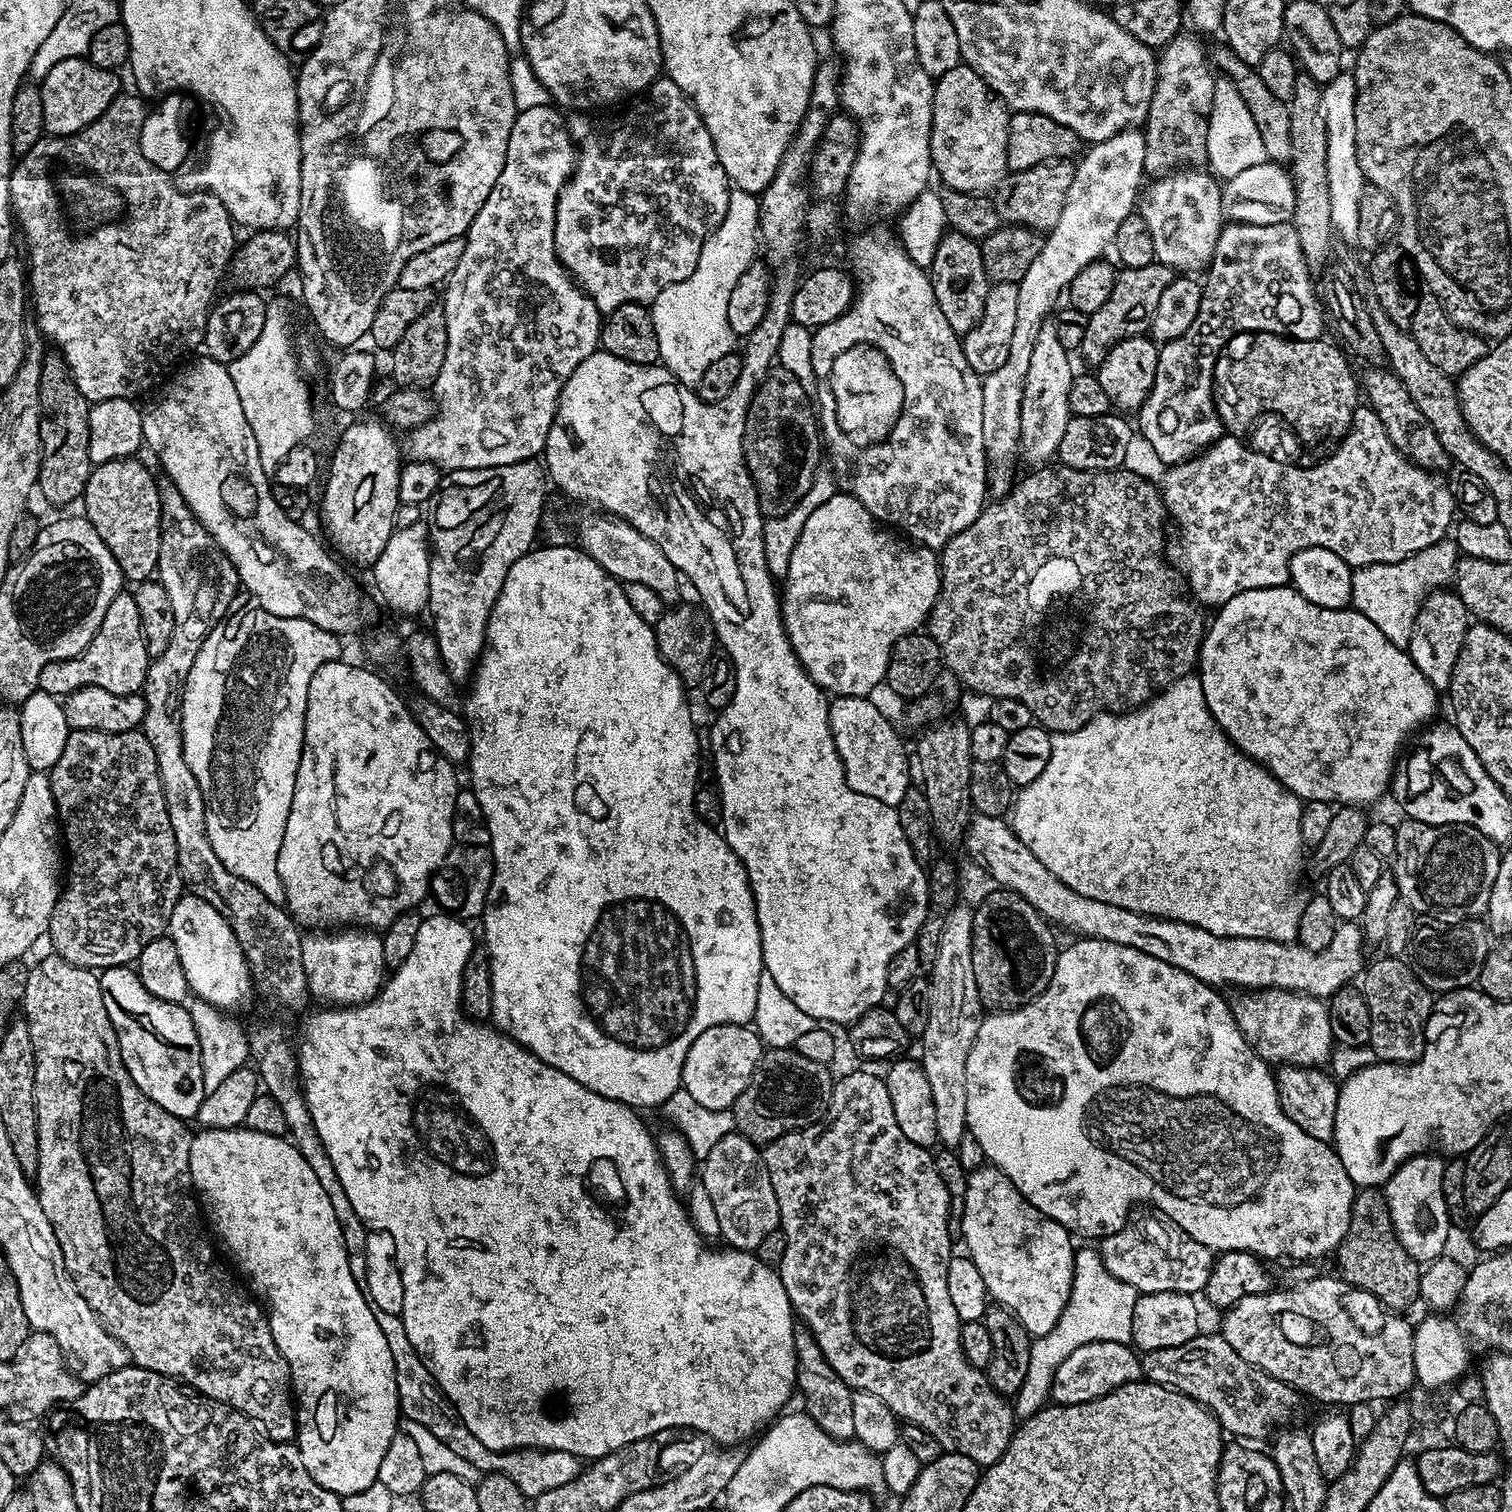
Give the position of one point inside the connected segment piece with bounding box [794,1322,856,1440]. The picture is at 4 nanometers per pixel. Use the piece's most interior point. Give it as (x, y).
(828, 1400)

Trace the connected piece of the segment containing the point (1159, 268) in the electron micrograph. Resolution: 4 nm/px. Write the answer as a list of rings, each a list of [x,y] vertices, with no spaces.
[[[1159,262],[1137,268],[1121,267],[1117,271],[1114,290],[1110,298],[1106,298],[1106,302],[1098,311],[1089,315],[1086,338],[1082,338],[1078,355],[1086,363],[1092,364],[1091,366],[1098,366],[1119,340],[1145,335],[1152,327],[1152,319],[1158,310],[1162,290],[1166,290],[1166,286],[1170,286],[1173,279],[1173,269]]]

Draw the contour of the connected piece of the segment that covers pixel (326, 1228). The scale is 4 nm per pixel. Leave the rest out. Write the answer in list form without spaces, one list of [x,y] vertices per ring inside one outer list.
[[[241,1126],[241,1127],[238,1127],[238,1128],[205,1128],[205,1129],[203,1129],[203,1130],[200,1130],[200,1131],[197,1131],[197,1132],[196,1132],[196,1133],[195,1133],[195,1135],[193,1135],[193,1137],[192,1137],[192,1141],[191,1141],[191,1142],[190,1142],[190,1174],[191,1174],[191,1175],[192,1175],[192,1186],[193,1186],[193,1189],[194,1189],[194,1192],[195,1192],[195,1195],[196,1195],[196,1196],[197,1196],[197,1197],[198,1197],[198,1204],[199,1204],[199,1207],[200,1207],[200,1208],[201,1208],[201,1209],[202,1209],[202,1212],[203,1212],[203,1215],[204,1215],[204,1216],[205,1216],[205,1217],[206,1217],[206,1220],[207,1220],[207,1216],[206,1216],[206,1215],[208,1215],[208,1220],[209,1220],[209,1222],[210,1222],[210,1223],[212,1223],[212,1228],[213,1228],[213,1230],[214,1230],[214,1231],[216,1231],[216,1236],[217,1236],[217,1238],[218,1238],[218,1239],[220,1239],[220,1244],[221,1244],[221,1246],[222,1246],[222,1247],[224,1247],[224,1248],[225,1248],[225,1250],[226,1250],[226,1251],[228,1251],[228,1256],[229,1256],[229,1258],[230,1258],[230,1259],[232,1259],[232,1260],[233,1260],[233,1262],[234,1262],[234,1263],[236,1263],[236,1268],[237,1268],[237,1269],[236,1269],[236,1268],[235,1268],[235,1271],[236,1271],[236,1272],[237,1272],[237,1273],[239,1273],[239,1275],[240,1275],[240,1276],[241,1276],[241,1277],[243,1277],[243,1276],[242,1276],[242,1275],[244,1275],[244,1276],[245,1276],[245,1278],[246,1278],[246,1279],[248,1279],[248,1280],[249,1280],[249,1282],[250,1282],[250,1283],[252,1283],[252,1284],[253,1284],[253,1286],[254,1286],[254,1287],[256,1287],[256,1288],[257,1288],[257,1290],[258,1290],[258,1291],[260,1291],[260,1292],[261,1292],[261,1294],[262,1294],[262,1295],[264,1295],[264,1296],[268,1296],[268,1304],[267,1304],[267,1303],[266,1303],[266,1308],[267,1308],[267,1311],[268,1311],[268,1313],[267,1313],[267,1318],[268,1318],[268,1325],[269,1325],[269,1326],[270,1326],[270,1330],[271,1330],[271,1331],[272,1331],[272,1337],[273,1337],[273,1338],[274,1338],[274,1342],[275,1342],[275,1343],[276,1343],[276,1345],[277,1345],[277,1346],[278,1346],[278,1350],[279,1350],[279,1351],[280,1351],[280,1353],[281,1353],[281,1354],[283,1354],[283,1355],[284,1355],[284,1357],[285,1357],[285,1358],[286,1358],[286,1362],[287,1362],[287,1363],[288,1363],[288,1369],[289,1369],[289,1370],[290,1370],[290,1374],[291,1374],[291,1375],[292,1375],[292,1386],[291,1386],[291,1389],[292,1389],[292,1391],[293,1391],[293,1393],[294,1393],[294,1404],[295,1404],[295,1407],[296,1407],[296,1408],[297,1408],[297,1409],[298,1409],[298,1411],[297,1411],[297,1414],[296,1414],[296,1438],[295,1438],[295,1443],[296,1443],[296,1444],[297,1444],[297,1445],[298,1445],[298,1447],[299,1447],[299,1449],[300,1449],[300,1457],[301,1457],[301,1458],[302,1458],[302,1466],[306,1466],[306,1470],[307,1470],[307,1471],[308,1471],[308,1473],[309,1473],[309,1474],[310,1474],[310,1478],[314,1478],[314,1482],[318,1482],[318,1486],[322,1486],[322,1487],[323,1487],[323,1488],[325,1488],[325,1489],[326,1489],[326,1490],[330,1490],[330,1491],[331,1491],[331,1492],[333,1492],[333,1494],[335,1494],[335,1495],[336,1495],[336,1496],[338,1496],[338,1497],[341,1497],[341,1498],[343,1498],[343,1497],[346,1497],[346,1496],[349,1496],[349,1495],[350,1495],[350,1494],[358,1494],[358,1493],[359,1493],[359,1492],[361,1492],[361,1491],[362,1491],[362,1490],[366,1490],[366,1486],[370,1486],[370,1485],[371,1485],[371,1484],[374,1484],[374,1483],[377,1483],[377,1481],[378,1481],[378,1466],[382,1466],[382,1458],[383,1458],[383,1457],[384,1457],[384,1455],[386,1455],[386,1446],[390,1446],[390,1438],[394,1438],[394,1437],[395,1437],[395,1436],[396,1436],[396,1434],[397,1434],[397,1431],[398,1431],[398,1425],[396,1425],[396,1423],[398,1423],[398,1422],[399,1422],[399,1423],[401,1423],[401,1420],[402,1420],[402,1413],[401,1413],[401,1410],[400,1410],[400,1399],[399,1399],[399,1398],[398,1398],[398,1386],[397,1386],[397,1385],[396,1385],[396,1375],[395,1375],[395,1374],[394,1374],[394,1358],[390,1358],[390,1346],[389,1346],[389,1345],[388,1345],[388,1343],[387,1343],[387,1342],[386,1342],[386,1334],[382,1334],[382,1326],[381,1326],[381,1325],[380,1325],[380,1321],[381,1321],[381,1317],[380,1317],[380,1316],[379,1316],[379,1315],[377,1315],[377,1313],[376,1313],[376,1312],[375,1312],[375,1311],[374,1311],[374,1309],[373,1309],[373,1307],[372,1307],[372,1305],[371,1305],[371,1303],[370,1303],[370,1301],[369,1301],[369,1299],[368,1299],[368,1297],[367,1297],[367,1295],[366,1295],[366,1293],[365,1293],[365,1291],[364,1291],[364,1289],[363,1289],[363,1287],[362,1287],[362,1286],[361,1286],[361,1284],[359,1284],[359,1283],[358,1283],[358,1282],[354,1282],[354,1274],[350,1274],[350,1262],[349,1262],[349,1261],[348,1261],[348,1259],[347,1259],[347,1258],[346,1258],[346,1246],[345,1246],[345,1245],[344,1245],[344,1243],[343,1243],[343,1242],[342,1242],[342,1230],[341,1230],[341,1229],[340,1229],[340,1227],[339,1227],[339,1226],[338,1226],[338,1217],[337,1217],[337,1216],[335,1216],[335,1214],[334,1214],[334,1206],[333,1206],[333,1204],[331,1204],[331,1203],[330,1203],[330,1194],[326,1194],[326,1190],[322,1190],[322,1182],[318,1182],[318,1174],[314,1174],[314,1170],[310,1170],[310,1162],[306,1162],[306,1158],[302,1158],[302,1154],[301,1154],[301,1153],[300,1153],[300,1152],[299,1152],[299,1151],[298,1151],[298,1149],[297,1149],[297,1148],[296,1148],[296,1145],[295,1145],[295,1144],[293,1144],[293,1143],[292,1143],[292,1141],[291,1141],[291,1139],[288,1139],[288,1138],[285,1138],[285,1137],[284,1137],[284,1136],[275,1136],[275,1135],[274,1135],[274,1134],[258,1134],[258,1130],[250,1130],[250,1129],[249,1129],[249,1128],[245,1128],[245,1127],[243,1127],[243,1126]]]

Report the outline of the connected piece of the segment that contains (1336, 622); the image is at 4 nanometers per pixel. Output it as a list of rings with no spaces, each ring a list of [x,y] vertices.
[[[1291,586],[1242,590],[1225,604],[1219,605],[1215,612],[1216,618],[1213,622],[1211,619],[1200,644],[1198,675],[1206,706],[1220,729],[1228,735],[1228,739],[1250,759],[1263,764],[1274,778],[1278,778],[1301,801],[1321,800],[1333,806],[1369,806],[1368,804],[1374,803],[1387,790],[1388,783],[1392,780],[1392,771],[1396,768],[1396,759],[1400,756],[1400,747],[1407,742],[1408,735],[1416,731],[1419,733],[1420,724],[1427,725],[1436,712],[1438,690],[1429,682],[1426,674],[1422,674],[1422,670],[1414,666],[1407,651],[1390,642],[1390,638],[1386,638],[1386,634],[1382,634],[1382,630],[1378,630],[1378,626],[1374,626],[1370,618],[1366,618],[1355,608],[1318,606],[1302,598],[1302,594]]]

